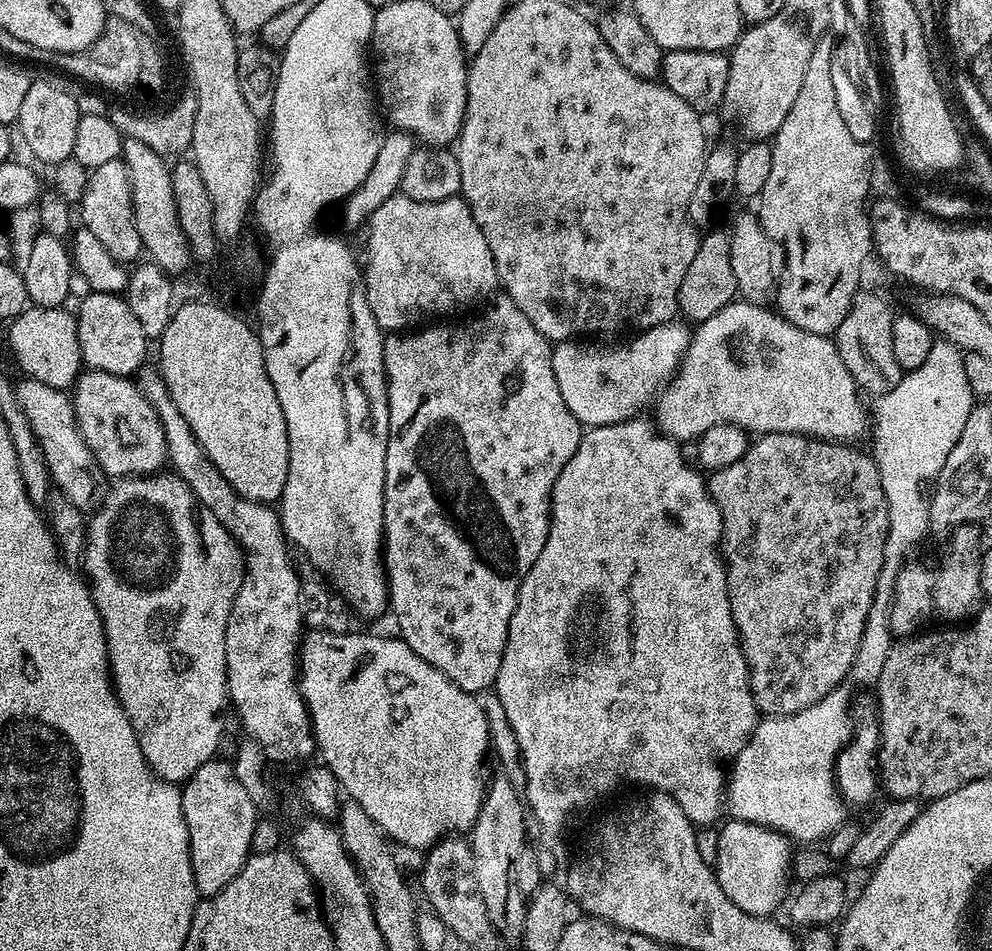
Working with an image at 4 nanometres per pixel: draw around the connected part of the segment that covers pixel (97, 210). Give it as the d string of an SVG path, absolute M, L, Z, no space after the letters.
M123 159L114 162L105 162L103 166L91 169L86 192L82 194L78 211L82 219L83 227L98 238L104 249L119 260L121 264L128 266L139 261L142 256L138 230L134 226L132 217L132 183L128 177L128 168Z

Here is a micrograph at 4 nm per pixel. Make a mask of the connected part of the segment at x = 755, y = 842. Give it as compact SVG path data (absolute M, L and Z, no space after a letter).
M735 818L726 820L719 825L718 854L714 865L718 886L722 886L726 898L730 898L734 906L746 910L746 914L771 917L772 911L780 903L783 905L789 895L788 876L790 880L794 859L793 841L783 832L775 832L772 828Z

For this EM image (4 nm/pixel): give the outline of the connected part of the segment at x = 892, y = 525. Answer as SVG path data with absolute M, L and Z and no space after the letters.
M937 339L930 346L926 362L922 362L918 370L904 373L894 390L875 397L871 403L870 455L882 478L882 494L886 494L888 533L886 546L882 550L874 602L870 606L868 621L862 630L862 642L850 673L851 683L868 686L875 685L882 674L886 654L890 654L894 643L888 615L892 609L898 574L911 557L908 555L919 546L920 539L929 535L926 489L939 476L942 466L946 466L950 450L958 446L958 438L962 438L966 418L970 418L970 410L974 406L970 382L966 382L964 353L950 341Z

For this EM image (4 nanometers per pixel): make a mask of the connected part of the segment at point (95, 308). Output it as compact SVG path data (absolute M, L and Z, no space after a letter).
M89 291L88 297L80 304L80 309L75 309L76 325L78 326L78 346L80 359L93 372L105 372L115 376L135 377L145 367L144 359L148 356L150 339L142 330L141 323L134 318L133 310L127 304L123 295L115 292Z

